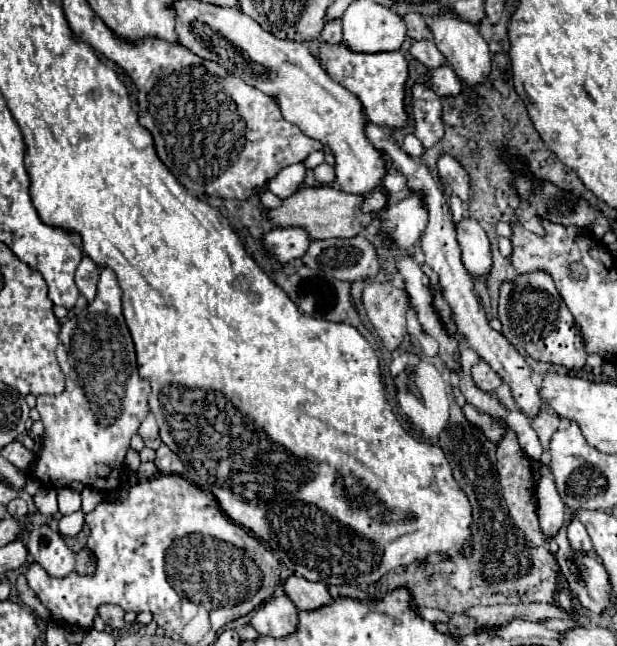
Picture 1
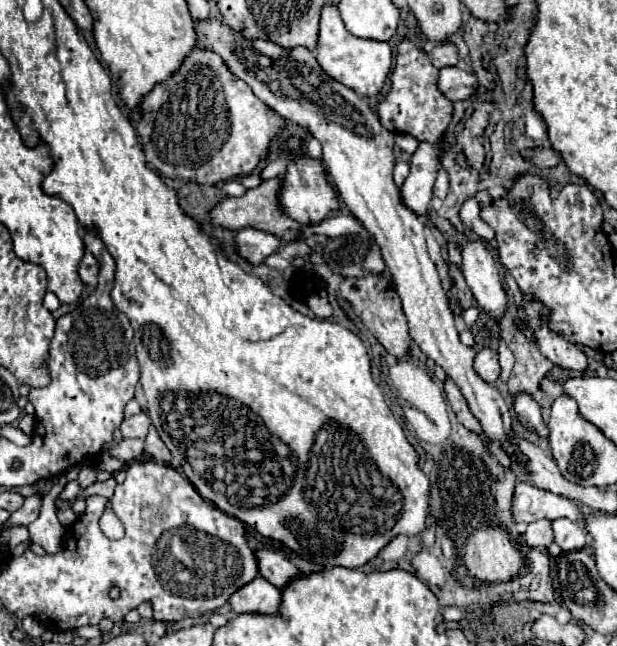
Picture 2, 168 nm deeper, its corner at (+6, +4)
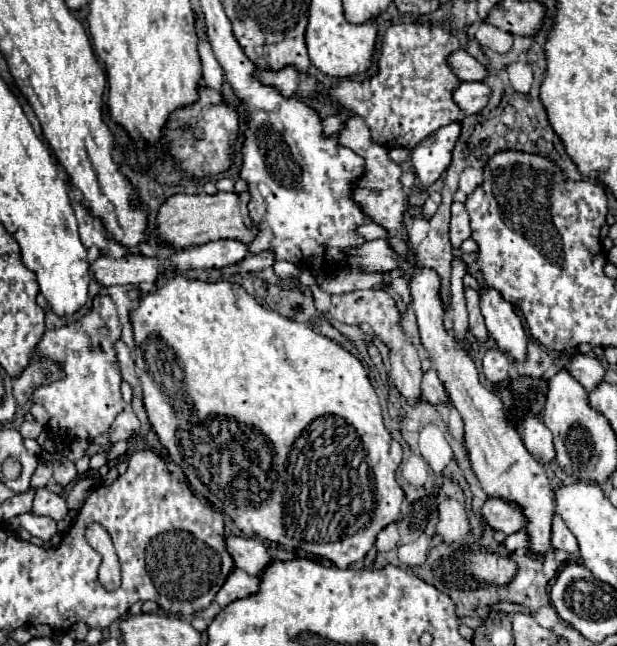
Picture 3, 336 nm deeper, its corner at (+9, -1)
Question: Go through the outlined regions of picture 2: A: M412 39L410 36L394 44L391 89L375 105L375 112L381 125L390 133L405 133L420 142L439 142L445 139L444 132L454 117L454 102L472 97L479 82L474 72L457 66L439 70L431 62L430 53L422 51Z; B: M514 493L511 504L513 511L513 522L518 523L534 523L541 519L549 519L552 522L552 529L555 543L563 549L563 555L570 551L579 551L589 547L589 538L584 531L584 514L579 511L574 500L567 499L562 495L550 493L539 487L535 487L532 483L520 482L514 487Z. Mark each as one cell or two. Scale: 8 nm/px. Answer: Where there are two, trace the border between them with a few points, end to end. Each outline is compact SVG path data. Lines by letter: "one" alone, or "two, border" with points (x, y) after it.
A: two, border (440, 70), (437, 88), (453, 102)
B: two, border (552, 522), (557, 517), (567, 516), (583, 528)

